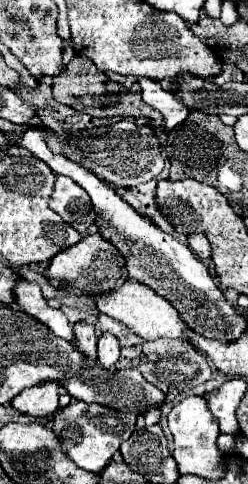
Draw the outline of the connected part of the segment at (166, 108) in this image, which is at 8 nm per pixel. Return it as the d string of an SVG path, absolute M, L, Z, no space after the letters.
M140 77L138 83L142 87L142 99L144 99L144 103L148 103L150 107L154 107L156 111L162 113L162 117L164 117L164 127L162 127L164 133L168 133L180 121L186 119L188 107L184 107L182 101L178 101L170 91L162 89L158 81Z

